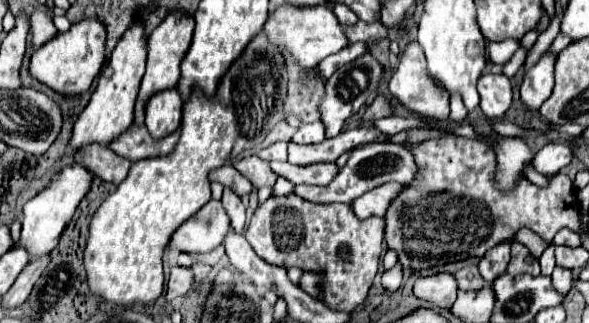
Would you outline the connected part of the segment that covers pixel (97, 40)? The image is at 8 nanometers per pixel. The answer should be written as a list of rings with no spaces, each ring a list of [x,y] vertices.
[[[91,18],[77,22],[67,32],[59,32],[55,38],[51,38],[51,42],[45,42],[45,46],[41,46],[33,54],[29,72],[31,76],[35,76],[37,80],[41,80],[59,94],[67,94],[67,96],[85,94],[93,78],[101,72],[105,64],[105,44],[107,44],[105,40],[107,34],[103,22]]]

